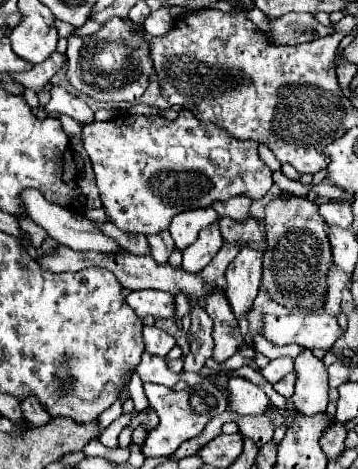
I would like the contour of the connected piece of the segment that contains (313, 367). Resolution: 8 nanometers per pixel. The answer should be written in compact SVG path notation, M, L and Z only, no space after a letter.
M303 349L295 357L295 393L293 401L297 411L303 415L315 415L327 409L329 387L327 387L327 367L317 359L311 349Z

